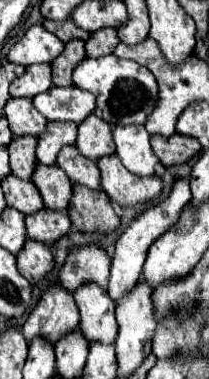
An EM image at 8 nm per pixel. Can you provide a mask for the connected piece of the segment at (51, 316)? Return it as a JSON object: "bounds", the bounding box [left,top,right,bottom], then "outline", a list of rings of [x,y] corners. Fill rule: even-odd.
{"bounds":[22,287,78,345],"outline":[[[52,287],[40,299],[40,303],[30,313],[28,321],[22,327],[26,341],[34,337],[46,339],[50,345],[56,345],[64,335],[78,329],[78,307],[74,297],[62,289]]]}

